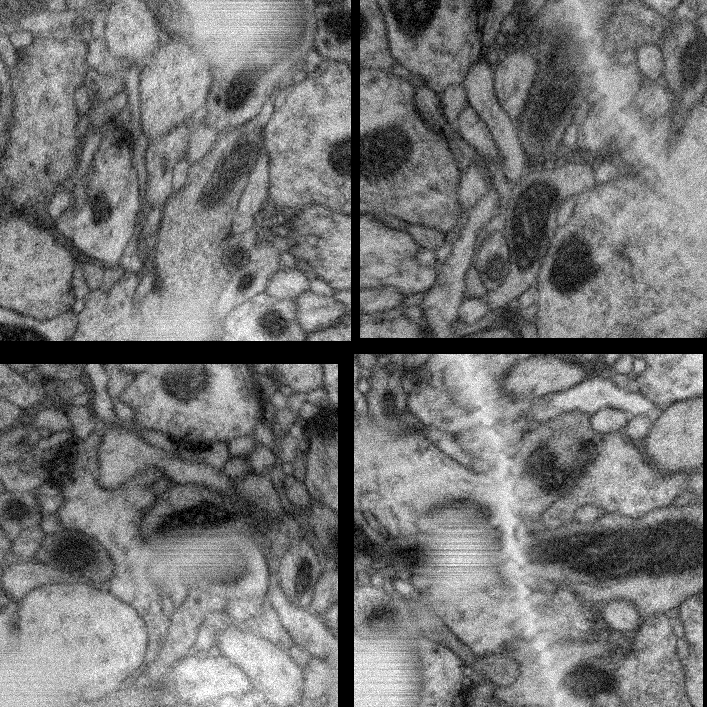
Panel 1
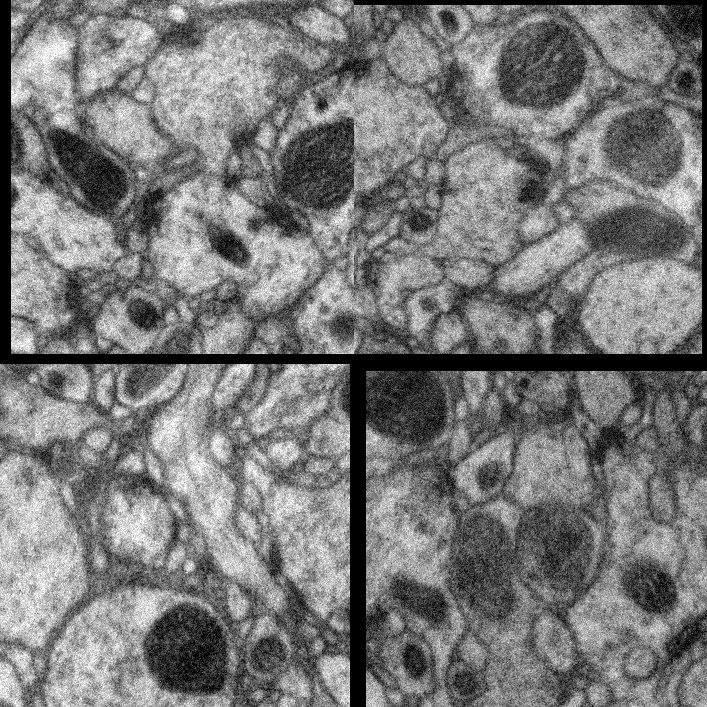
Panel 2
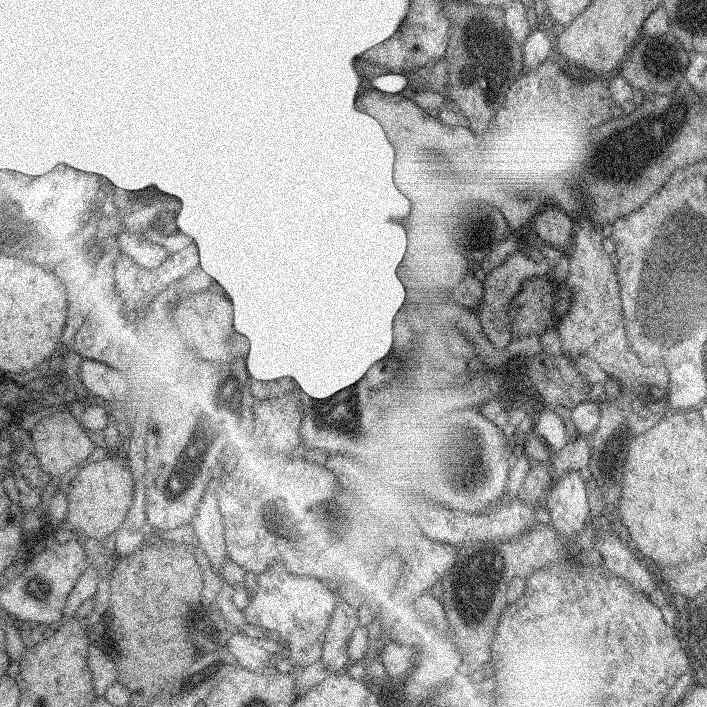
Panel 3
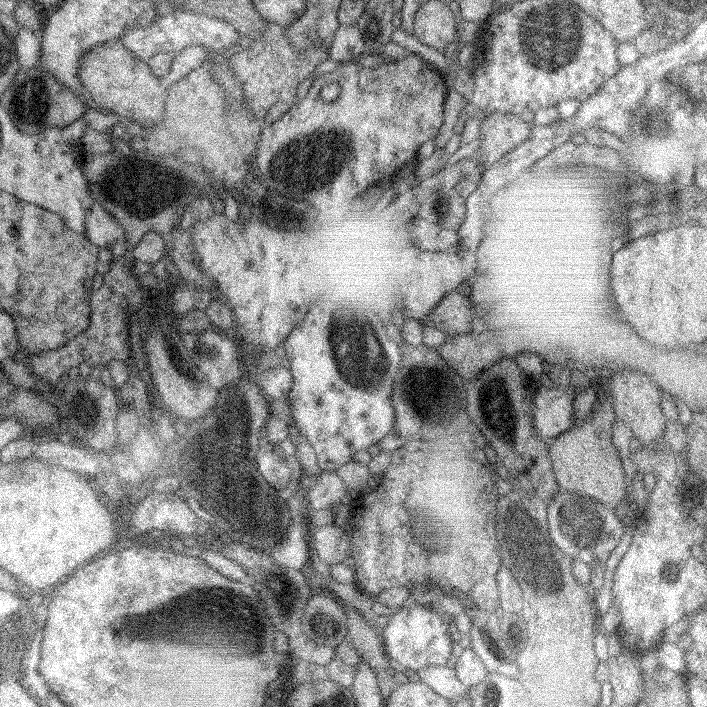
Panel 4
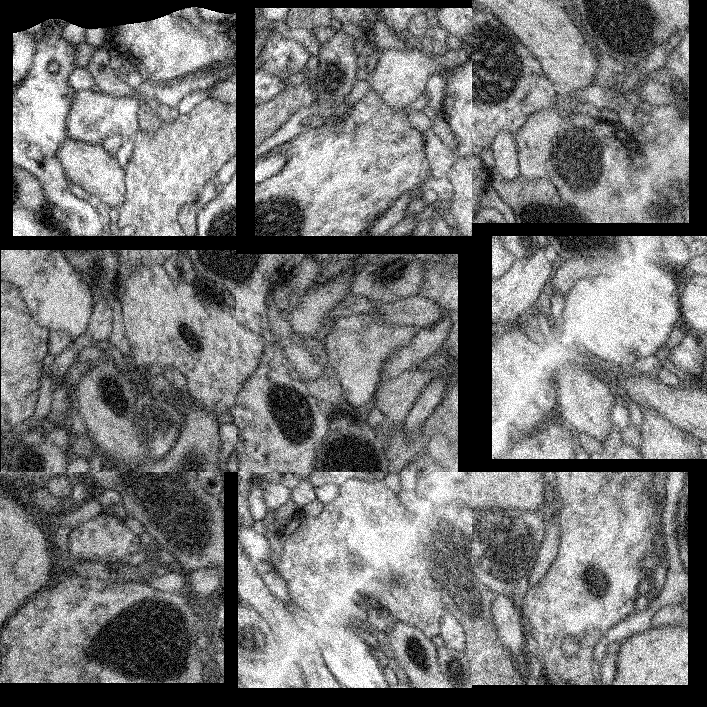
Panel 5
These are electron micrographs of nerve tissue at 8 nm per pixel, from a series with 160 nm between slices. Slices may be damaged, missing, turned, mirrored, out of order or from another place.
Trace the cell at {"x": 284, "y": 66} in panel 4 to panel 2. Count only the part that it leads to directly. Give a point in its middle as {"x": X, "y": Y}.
{"x": 218, "y": 81}

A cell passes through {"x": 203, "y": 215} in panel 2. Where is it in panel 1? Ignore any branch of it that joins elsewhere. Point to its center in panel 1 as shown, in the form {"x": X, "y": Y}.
{"x": 471, "y": 604}

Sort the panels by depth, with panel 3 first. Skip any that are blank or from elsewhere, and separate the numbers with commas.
3, 1, 4, 5, 2

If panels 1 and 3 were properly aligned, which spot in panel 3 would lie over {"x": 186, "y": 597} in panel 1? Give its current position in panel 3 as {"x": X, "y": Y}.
{"x": 120, "y": 262}

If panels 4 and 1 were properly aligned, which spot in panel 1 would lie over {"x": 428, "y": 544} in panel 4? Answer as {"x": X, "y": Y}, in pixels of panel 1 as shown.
{"x": 379, "y": 173}

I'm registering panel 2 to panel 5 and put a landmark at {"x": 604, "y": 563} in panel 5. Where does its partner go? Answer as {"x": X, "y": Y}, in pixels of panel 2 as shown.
{"x": 671, "y": 581}

